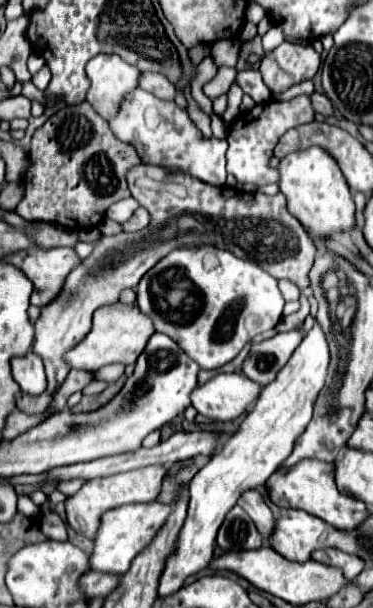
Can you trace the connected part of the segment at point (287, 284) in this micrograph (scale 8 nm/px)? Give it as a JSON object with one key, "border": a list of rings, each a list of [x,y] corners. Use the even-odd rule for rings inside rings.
{"border":[[[279,281],[279,289],[281,289],[285,301],[295,301],[295,299],[299,299],[299,295],[301,295],[301,291],[295,289],[295,285],[293,285],[291,281]]]}

